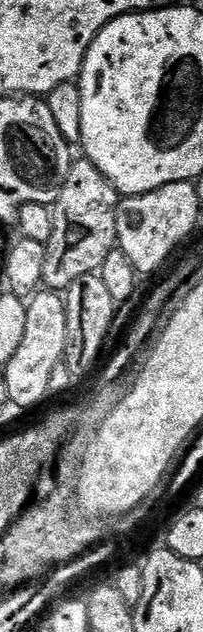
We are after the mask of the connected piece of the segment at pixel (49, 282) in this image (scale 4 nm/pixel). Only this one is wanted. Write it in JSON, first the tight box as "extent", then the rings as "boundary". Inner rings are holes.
{"extent":[42,160,119,292],"boundary":[[[85,160],[71,161],[64,188],[52,204],[52,236],[46,242],[42,277],[45,289],[64,292],[74,281],[80,280],[80,276],[101,271],[104,260],[108,260],[108,252],[115,250],[118,244],[116,216],[119,201],[118,190],[96,164]]]}

